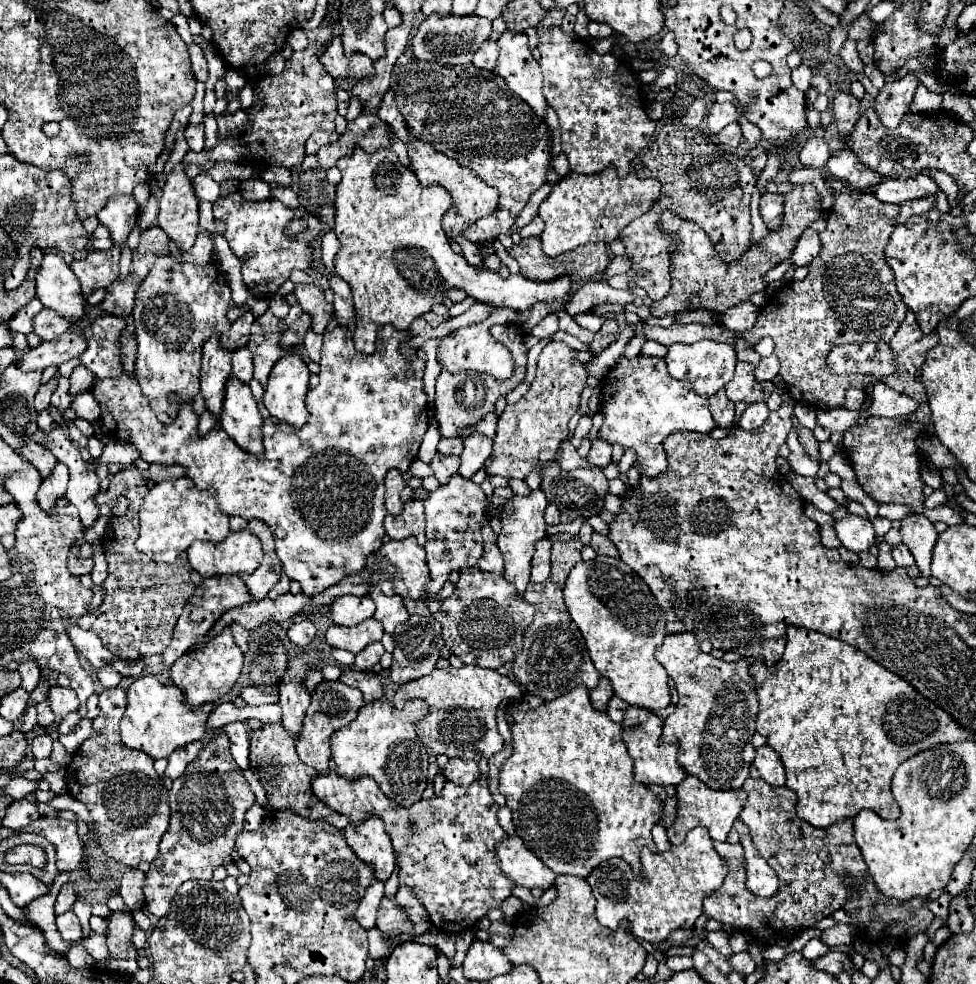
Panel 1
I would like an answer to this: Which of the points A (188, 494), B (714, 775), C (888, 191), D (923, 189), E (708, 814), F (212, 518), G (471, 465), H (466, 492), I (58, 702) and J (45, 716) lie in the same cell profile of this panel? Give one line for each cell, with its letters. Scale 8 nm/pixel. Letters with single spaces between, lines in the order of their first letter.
A F
B
C D
E
G
H
I
J

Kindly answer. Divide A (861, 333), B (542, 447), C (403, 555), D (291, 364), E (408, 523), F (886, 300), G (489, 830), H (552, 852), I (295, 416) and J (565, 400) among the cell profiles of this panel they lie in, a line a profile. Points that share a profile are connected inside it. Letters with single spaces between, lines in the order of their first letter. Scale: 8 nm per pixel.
A F
B J
C
D I
E
G
H

